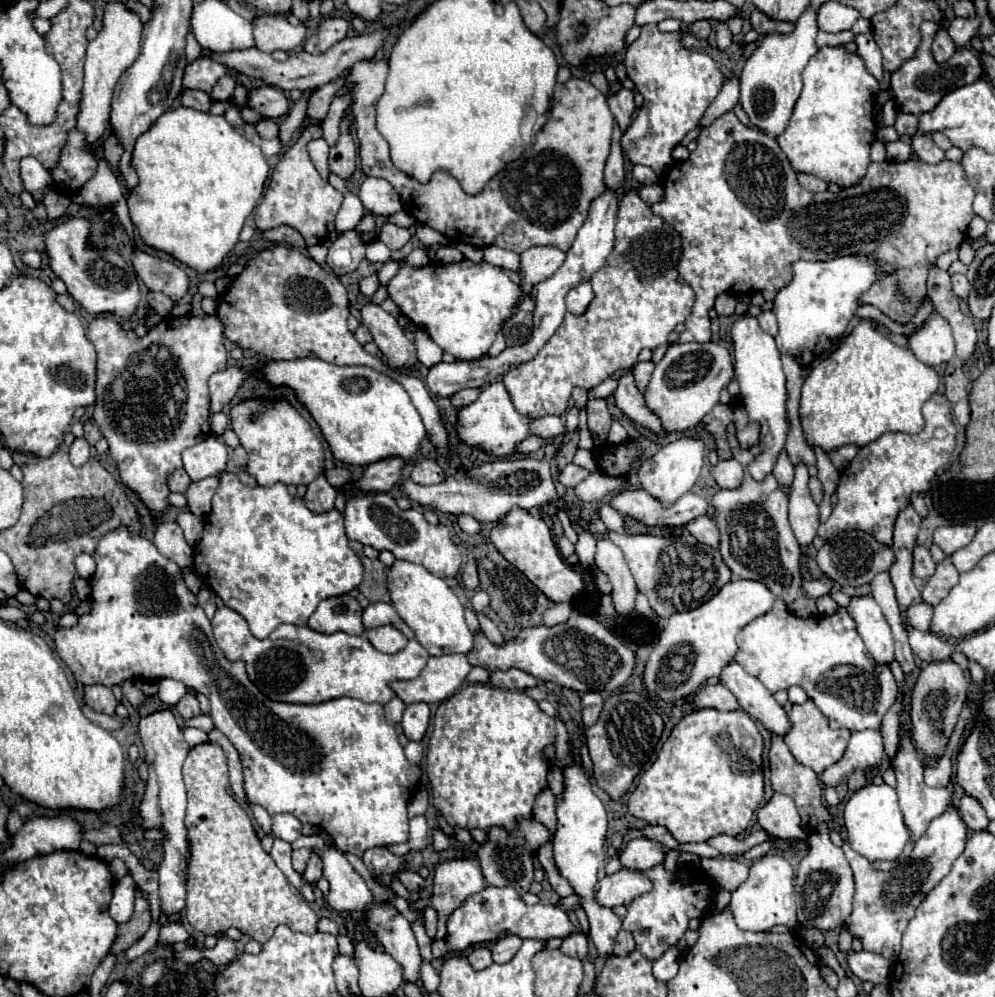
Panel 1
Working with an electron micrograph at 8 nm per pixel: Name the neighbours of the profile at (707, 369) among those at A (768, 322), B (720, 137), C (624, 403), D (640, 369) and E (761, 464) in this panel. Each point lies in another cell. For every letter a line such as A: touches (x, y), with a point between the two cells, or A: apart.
A: apart
B: touches (694, 341)
C: touches (652, 412)
D: touches (650, 378)
E: touches (733, 364)

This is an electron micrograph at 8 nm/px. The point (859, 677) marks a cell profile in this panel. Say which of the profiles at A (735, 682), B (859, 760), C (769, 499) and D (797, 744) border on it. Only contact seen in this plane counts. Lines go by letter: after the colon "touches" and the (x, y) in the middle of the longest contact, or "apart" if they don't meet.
A: touches (753, 676)
B: touches (866, 729)
C: touches (794, 613)
D: touches (827, 718)

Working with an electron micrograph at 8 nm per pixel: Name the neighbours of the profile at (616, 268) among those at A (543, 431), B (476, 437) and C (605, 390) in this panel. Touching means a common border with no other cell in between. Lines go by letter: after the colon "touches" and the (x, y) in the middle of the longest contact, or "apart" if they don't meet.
A: touches (548, 414)
B: touches (512, 401)
C: touches (598, 383)

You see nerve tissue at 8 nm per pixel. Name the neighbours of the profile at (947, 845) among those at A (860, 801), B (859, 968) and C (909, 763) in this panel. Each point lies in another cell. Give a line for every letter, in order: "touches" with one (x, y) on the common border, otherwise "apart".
A: touches (856, 851)
B: touches (878, 954)
C: touches (932, 820)

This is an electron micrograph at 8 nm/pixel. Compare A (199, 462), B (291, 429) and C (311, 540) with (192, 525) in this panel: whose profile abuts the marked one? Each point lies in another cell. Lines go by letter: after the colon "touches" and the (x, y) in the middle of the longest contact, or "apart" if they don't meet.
A: apart
B: apart
C: touches (201, 533)

